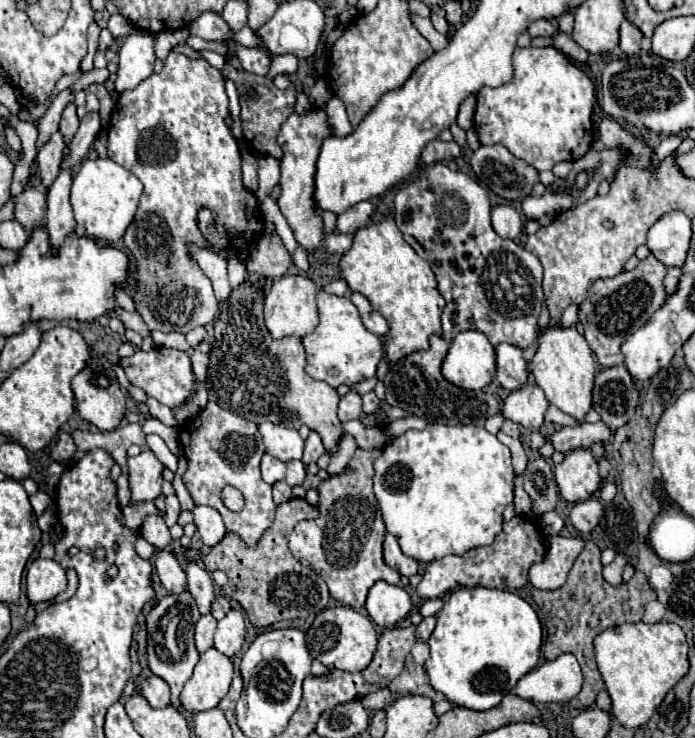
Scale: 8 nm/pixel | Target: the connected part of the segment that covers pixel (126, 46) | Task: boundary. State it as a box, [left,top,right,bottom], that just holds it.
[116,29,154,93]

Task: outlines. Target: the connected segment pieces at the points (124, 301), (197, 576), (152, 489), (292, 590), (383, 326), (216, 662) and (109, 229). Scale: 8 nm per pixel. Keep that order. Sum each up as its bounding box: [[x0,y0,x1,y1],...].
[[114,287,134,311],[186,563,214,615],[128,449,164,503],[204,499,330,627],[350,293,390,339],[180,647,232,713],[70,157,144,243]]

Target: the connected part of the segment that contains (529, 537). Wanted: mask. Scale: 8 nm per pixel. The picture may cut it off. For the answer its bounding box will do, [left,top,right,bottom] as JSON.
[416,517,546,599]

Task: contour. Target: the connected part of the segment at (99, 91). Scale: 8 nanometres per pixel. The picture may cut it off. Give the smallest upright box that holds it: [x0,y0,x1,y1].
[89,83,116,128]

